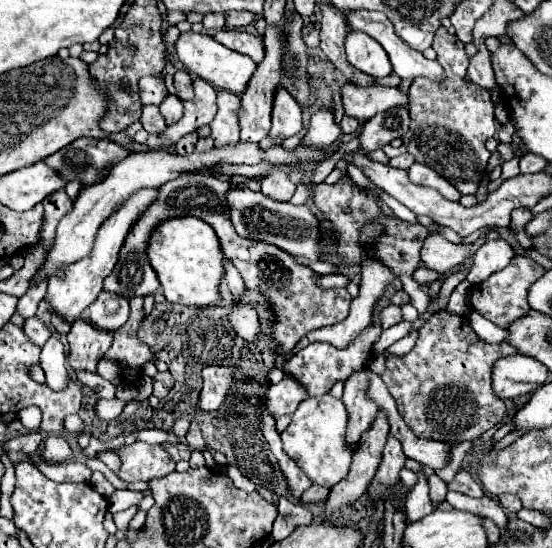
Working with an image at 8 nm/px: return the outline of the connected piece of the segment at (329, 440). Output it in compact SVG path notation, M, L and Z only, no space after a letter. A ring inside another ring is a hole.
M328 394L320 398L308 398L298 406L290 426L282 432L284 452L304 470L304 474L314 484L332 488L342 478L346 478L352 460L352 450L348 450L346 442L342 440L346 434L346 424L348 416L342 400L336 400Z

